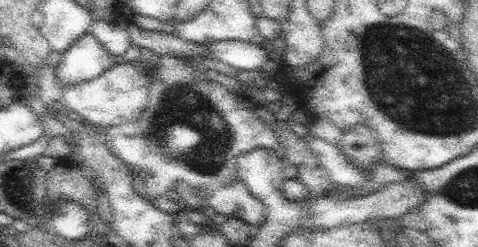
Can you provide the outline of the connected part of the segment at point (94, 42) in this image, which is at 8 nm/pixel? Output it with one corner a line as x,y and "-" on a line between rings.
89,31
64,52
55,75
61,88
89,84
104,74
114,60
115,56

